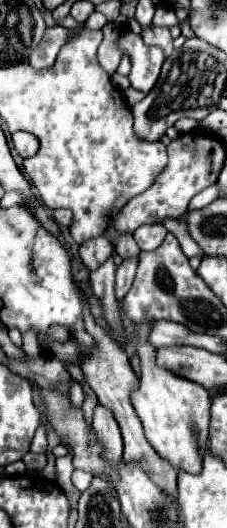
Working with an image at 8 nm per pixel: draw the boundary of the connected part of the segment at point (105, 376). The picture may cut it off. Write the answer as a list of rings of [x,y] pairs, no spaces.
[[[85,309],[85,329],[93,335],[93,339],[97,339],[97,355],[93,355],[93,359],[89,359],[89,363],[85,363],[83,367],[83,373],[91,385],[91,389],[97,393],[97,399],[103,407],[109,407],[115,415],[115,421],[119,423],[121,427],[121,433],[123,433],[123,441],[125,441],[125,453],[123,453],[123,459],[125,463],[137,463],[149,477],[151,481],[171,499],[177,499],[177,471],[165,463],[155,451],[153,447],[147,443],[145,435],[143,435],[143,425],[141,425],[141,419],[137,417],[135,413],[135,407],[131,403],[131,393],[137,389],[139,385],[139,379],[137,375],[133,373],[131,365],[129,365],[129,359],[125,355],[125,351],[113,343],[113,339],[109,339],[109,335],[95,323],[95,319],[91,317],[89,309]]]

